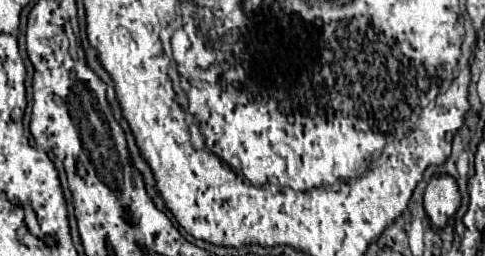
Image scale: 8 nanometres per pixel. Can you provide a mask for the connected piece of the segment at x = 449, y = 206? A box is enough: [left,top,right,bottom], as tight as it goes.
[425,177,461,229]

